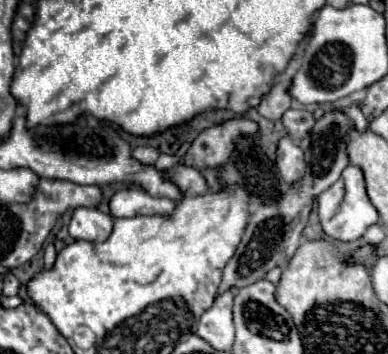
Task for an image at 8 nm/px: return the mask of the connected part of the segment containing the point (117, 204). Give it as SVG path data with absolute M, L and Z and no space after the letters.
M138 187L120 189L110 199L112 217L136 217L136 215L170 217L174 209L176 209L176 203L172 199L150 197L144 189L138 189Z

